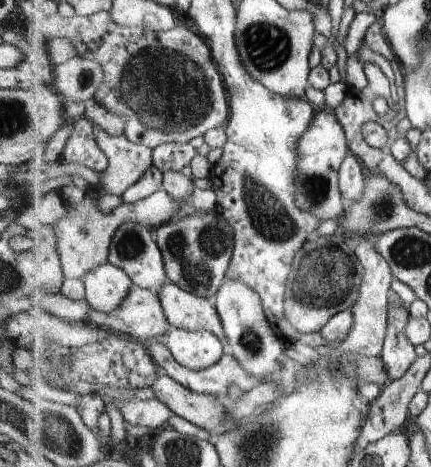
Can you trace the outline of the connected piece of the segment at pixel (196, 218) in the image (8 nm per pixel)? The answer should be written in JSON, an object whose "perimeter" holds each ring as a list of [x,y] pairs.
{"perimeter":[[[218,208],[186,212],[161,225],[156,231],[156,243],[163,253],[167,279],[186,291],[214,300],[226,280],[235,253],[235,229]]]}

